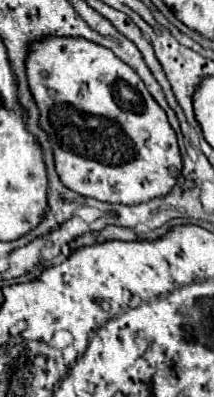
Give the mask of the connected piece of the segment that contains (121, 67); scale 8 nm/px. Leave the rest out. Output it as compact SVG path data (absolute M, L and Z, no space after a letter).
M40 37L28 47L26 79L40 109L40 127L52 141L56 173L68 189L106 203L138 205L166 195L176 185L182 169L176 133L138 73L120 61L110 49L82 37Z

